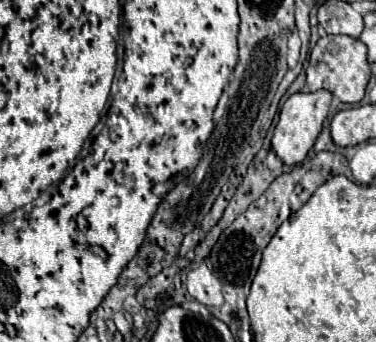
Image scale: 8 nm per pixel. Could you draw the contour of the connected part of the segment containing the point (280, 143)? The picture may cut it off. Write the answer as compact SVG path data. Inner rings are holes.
M325 89L315 93L295 93L283 103L279 111L279 121L273 131L271 149L285 165L299 165L305 159L307 151L313 147L317 135L321 133L323 121L327 119L329 113L329 103L331 103L331 93Z

